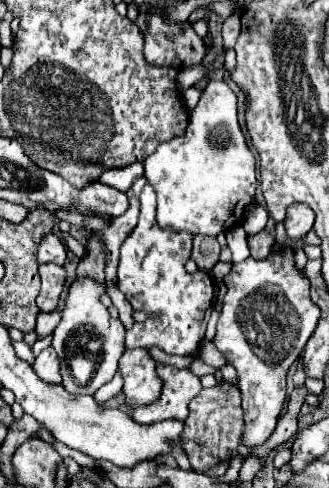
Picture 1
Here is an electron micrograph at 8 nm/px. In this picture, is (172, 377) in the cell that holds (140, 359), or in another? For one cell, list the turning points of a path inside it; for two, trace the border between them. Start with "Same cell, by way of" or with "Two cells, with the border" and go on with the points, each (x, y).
Two cells, with the border (132, 412), (136, 408), (139, 408), (140, 406), (155, 402), (160, 397), (163, 388), (163, 382), (157, 373), (157, 363)

